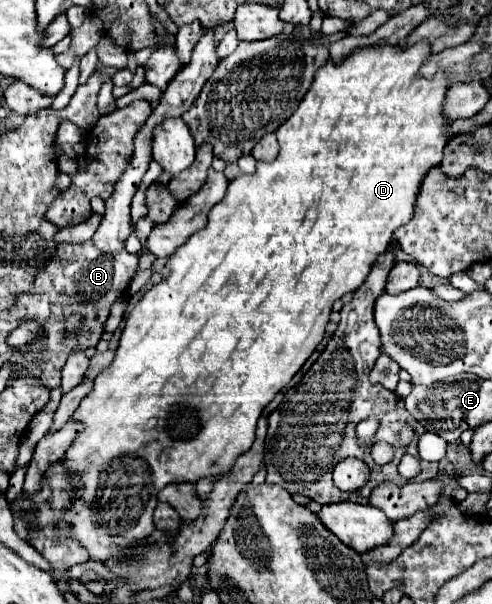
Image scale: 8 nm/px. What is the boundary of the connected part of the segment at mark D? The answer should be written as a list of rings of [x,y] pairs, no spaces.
[[[426,41],[416,43],[408,49],[404,49],[402,45],[378,45],[354,51],[340,65],[328,61],[324,67],[320,67],[310,91],[306,93],[294,115],[276,131],[280,143],[278,157],[272,163],[258,163],[254,175],[244,173],[238,179],[230,181],[226,197],[212,207],[208,225],[202,231],[194,233],[172,257],[168,257],[168,279],[164,279],[160,285],[154,285],[130,311],[112,365],[98,373],[98,377],[94,379],[94,389],[90,391],[90,395],[86,395],[86,399],[82,399],[78,411],[72,415],[72,419],[80,421],[84,429],[76,435],[74,443],[62,459],[68,471],[80,477],[74,503],[70,505],[70,511],[66,511],[66,523],[72,525],[74,539],[82,543],[92,561],[106,563],[110,555],[118,555],[118,551],[122,551],[122,543],[142,543],[142,539],[148,539],[154,533],[152,513],[158,505],[158,493],[166,485],[184,481],[198,483],[198,479],[204,477],[218,479],[218,475],[234,467],[234,459],[238,459],[238,455],[242,455],[242,451],[248,451],[254,443],[254,431],[262,409],[274,399],[278,391],[282,391],[292,381],[292,377],[300,371],[300,367],[324,339],[332,303],[346,293],[354,293],[364,283],[372,265],[382,253],[386,253],[392,241],[392,233],[412,219],[414,199],[418,195],[420,183],[424,175],[442,161],[442,149],[446,145],[446,137],[442,133],[444,125],[448,123],[442,117],[442,103],[448,87],[446,75],[438,73],[430,81],[416,77],[416,71],[428,55],[430,45]]]

